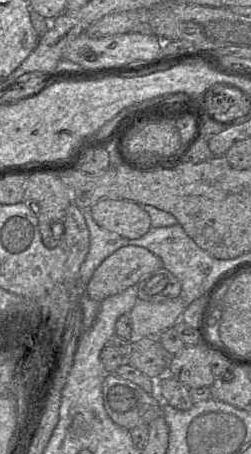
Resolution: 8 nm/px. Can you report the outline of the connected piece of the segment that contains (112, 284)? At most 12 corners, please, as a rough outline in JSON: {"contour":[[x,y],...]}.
{"contour":[[123,246],[94,271],[85,294],[102,301],[163,267],[141,246]]}

